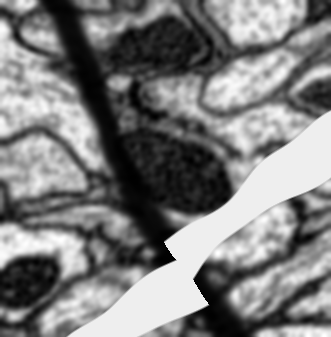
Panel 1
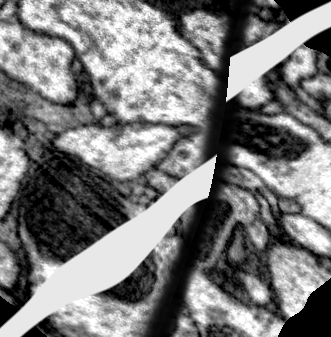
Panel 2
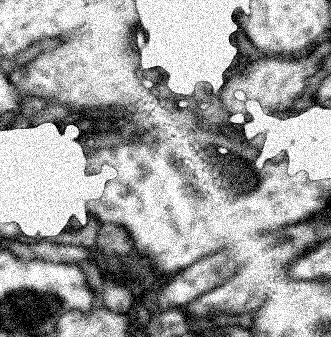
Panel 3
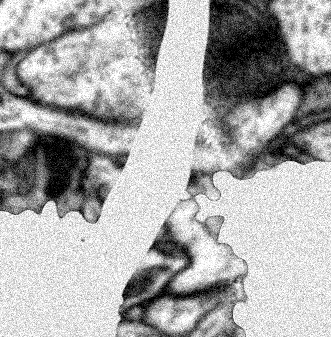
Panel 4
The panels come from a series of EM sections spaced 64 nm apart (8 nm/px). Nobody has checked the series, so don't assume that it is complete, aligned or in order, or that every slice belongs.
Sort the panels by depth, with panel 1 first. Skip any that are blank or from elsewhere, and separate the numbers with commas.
1, 3, 4, 2

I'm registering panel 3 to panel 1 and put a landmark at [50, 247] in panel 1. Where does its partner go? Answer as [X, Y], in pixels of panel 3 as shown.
[47, 279]

